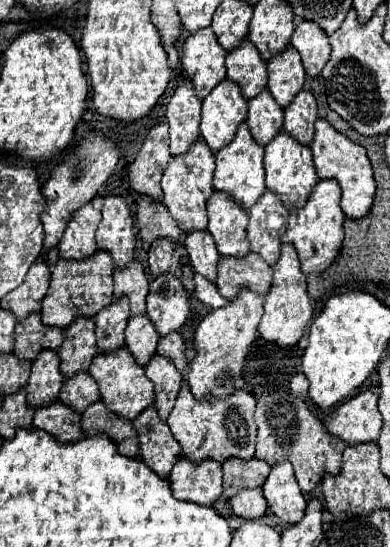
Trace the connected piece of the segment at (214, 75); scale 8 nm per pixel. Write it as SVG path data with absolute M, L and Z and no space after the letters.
M202 27L184 41L182 67L194 83L198 99L204 99L204 95L226 77L224 57L226 49L218 43L212 27Z

